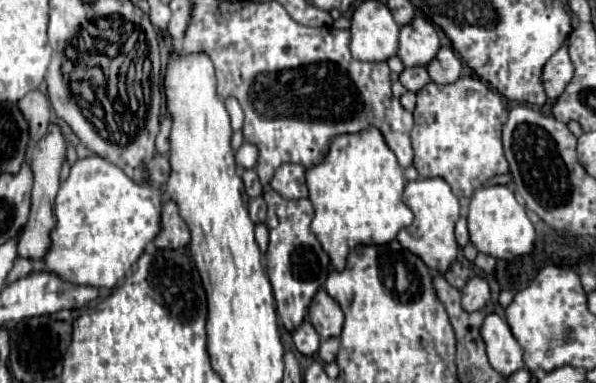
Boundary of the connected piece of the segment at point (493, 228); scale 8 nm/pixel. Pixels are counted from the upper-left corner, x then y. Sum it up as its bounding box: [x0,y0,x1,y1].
[467,185,535,261]

